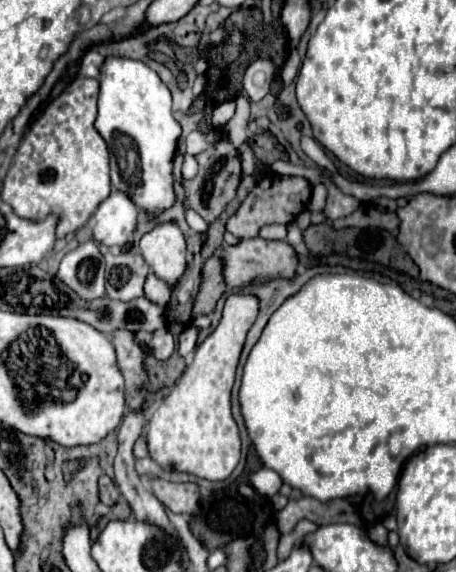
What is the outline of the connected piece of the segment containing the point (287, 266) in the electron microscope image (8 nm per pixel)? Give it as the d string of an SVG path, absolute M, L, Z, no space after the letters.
M260 236L256 238L248 238L248 240L238 240L238 244L234 246L224 246L222 248L222 274L224 274L224 282L228 286L246 286L248 282L256 280L268 280L274 276L282 276L282 278L292 278L296 274L296 252L292 250L292 246L288 242L274 242L274 240L264 240Z

